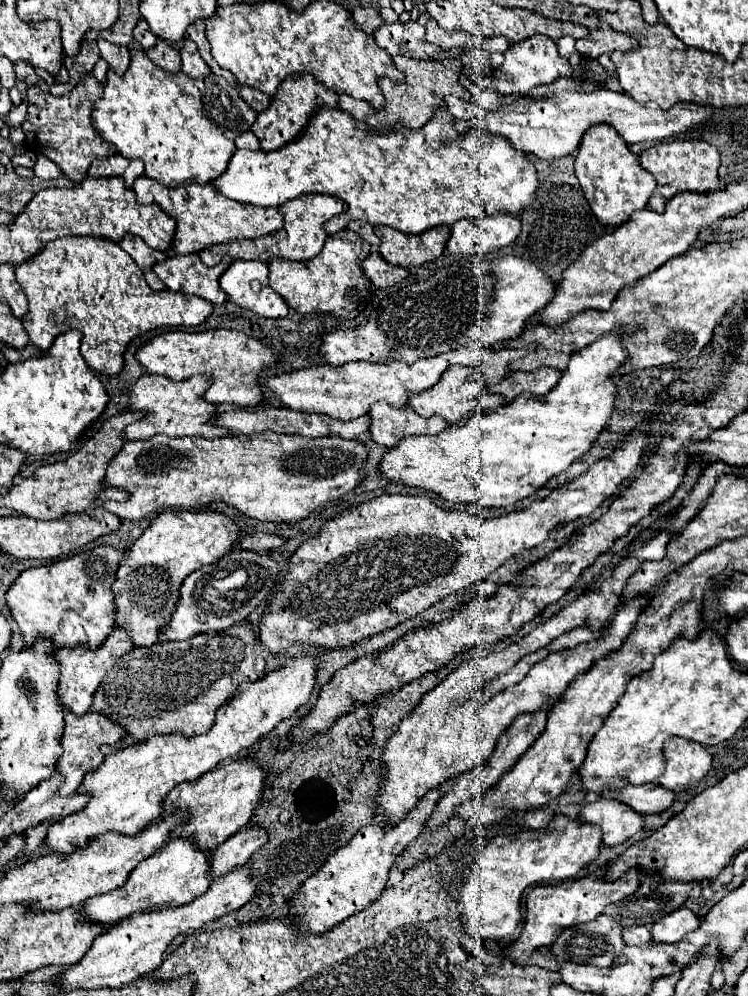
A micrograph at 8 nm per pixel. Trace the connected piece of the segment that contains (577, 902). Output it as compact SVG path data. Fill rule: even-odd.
M629 869L625 875L621 875L613 883L603 881L599 875L587 875L581 879L567 881L567 883L539 885L539 887L531 889L527 895L527 919L523 925L523 933L519 935L517 941L513 941L511 945L507 945L503 949L503 955L515 965L523 965L535 949L539 949L543 945L545 947L551 945L563 929L597 919L609 903L623 901L623 897L633 895L637 887L639 887L639 871Z

